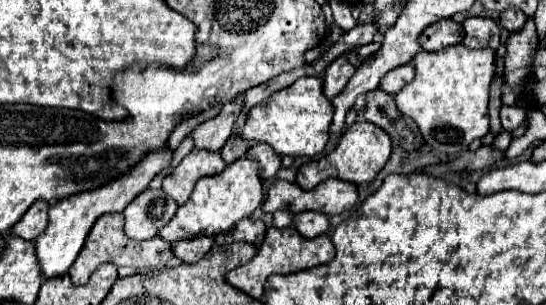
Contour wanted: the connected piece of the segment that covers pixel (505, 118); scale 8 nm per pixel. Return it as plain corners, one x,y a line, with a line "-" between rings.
502,105
500,109
500,121
504,129
516,129
520,121
526,119
526,113
520,113
520,107
506,107

